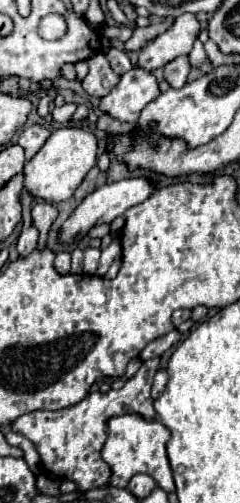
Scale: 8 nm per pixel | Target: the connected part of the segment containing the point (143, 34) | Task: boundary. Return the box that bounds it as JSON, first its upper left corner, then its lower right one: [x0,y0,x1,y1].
[125,18,173,50]

